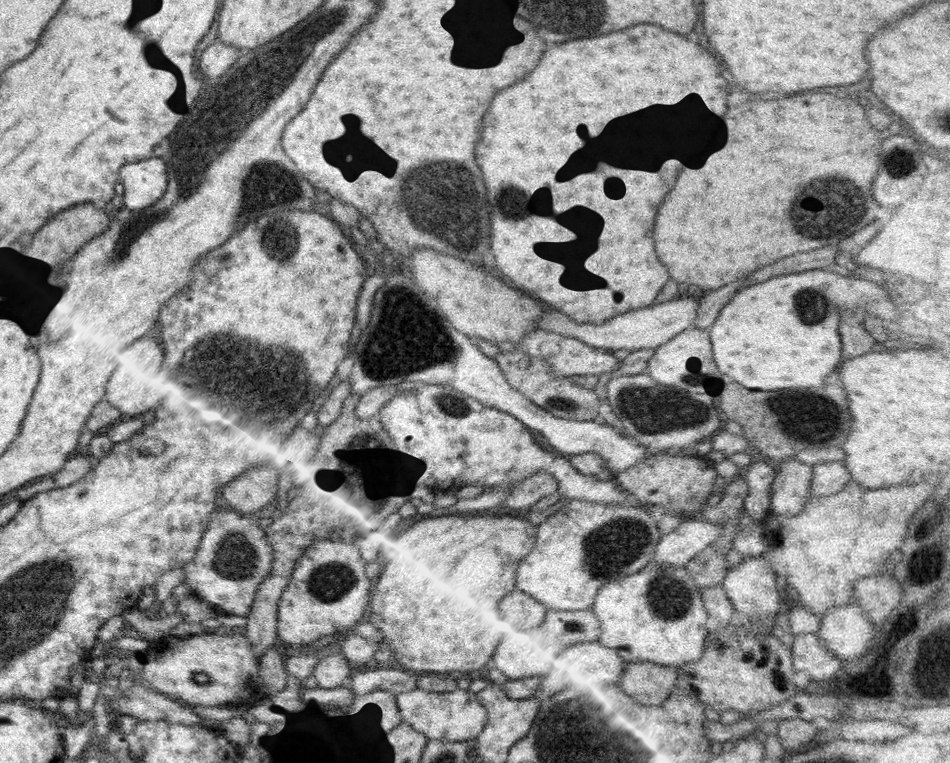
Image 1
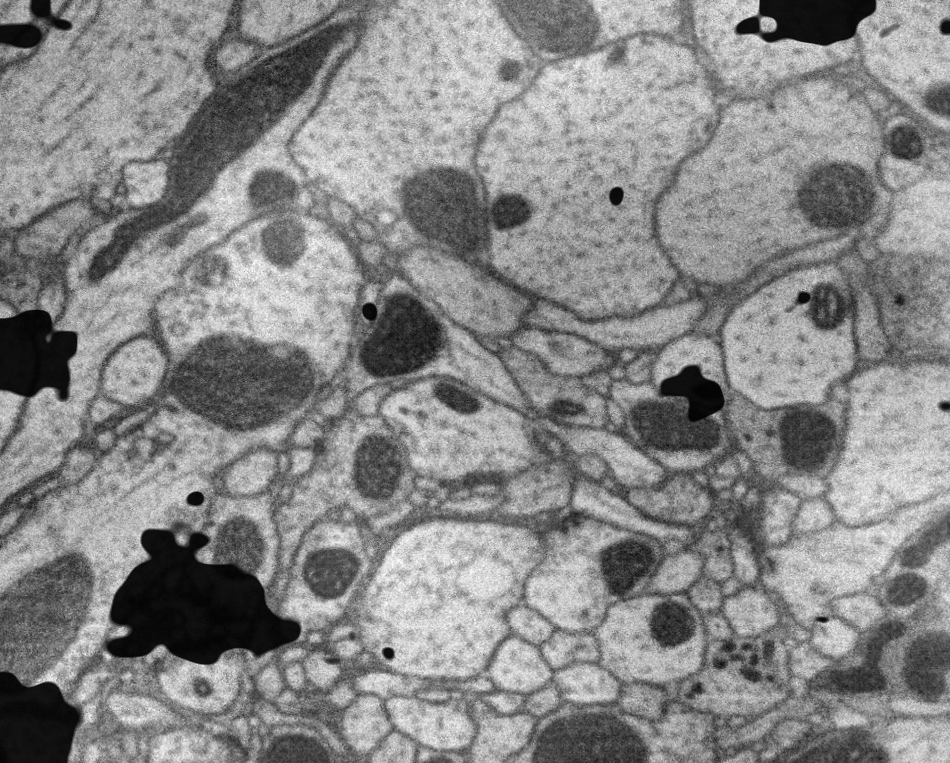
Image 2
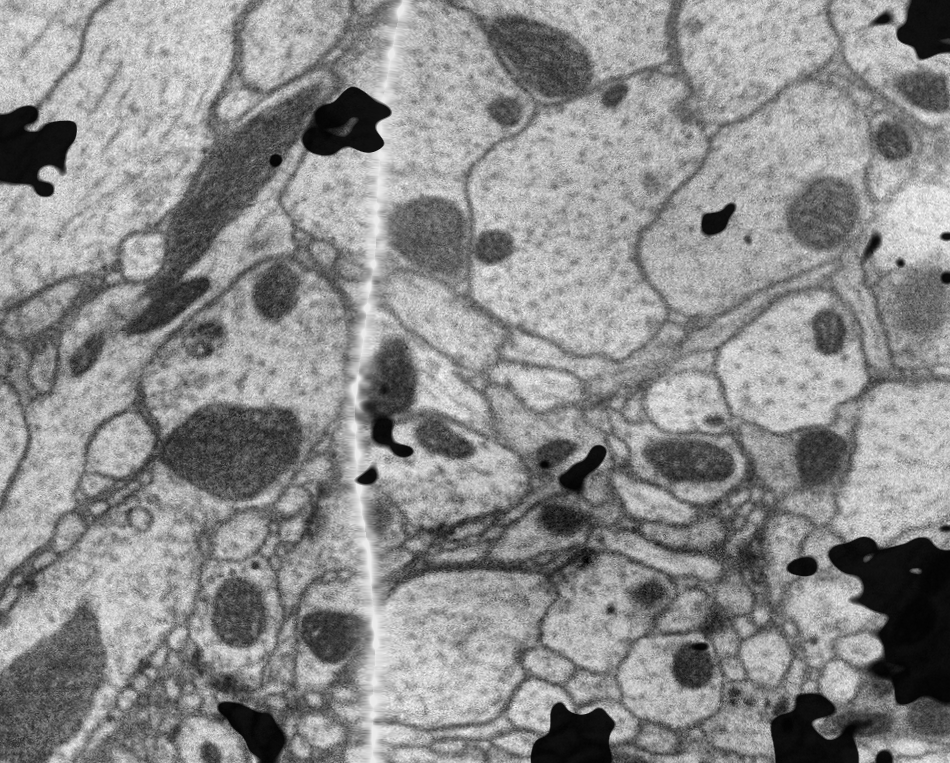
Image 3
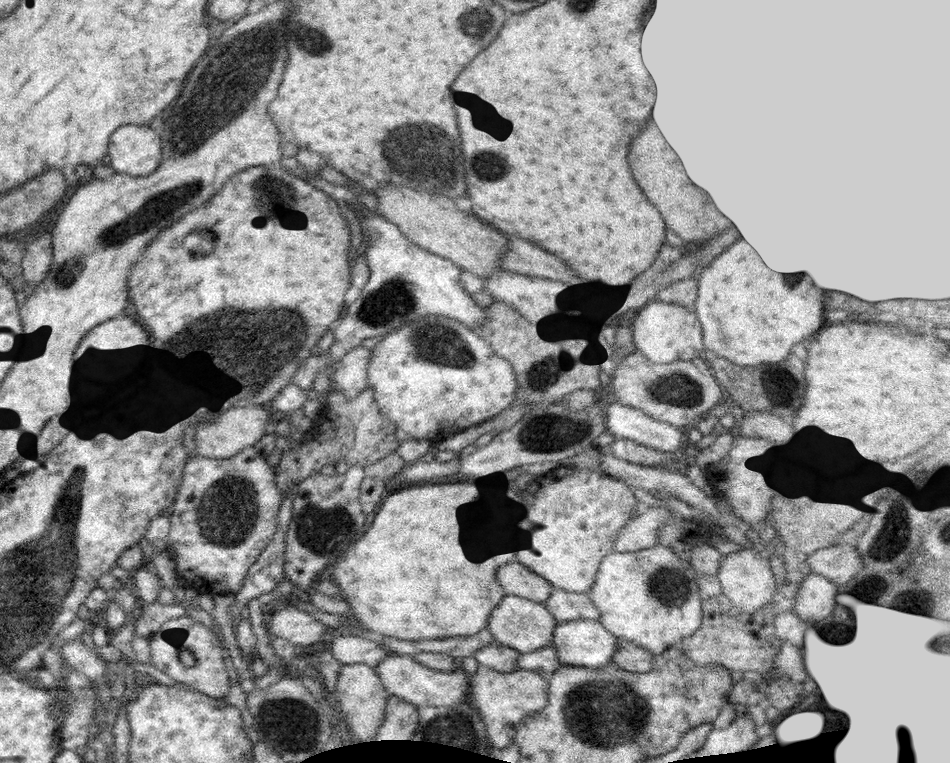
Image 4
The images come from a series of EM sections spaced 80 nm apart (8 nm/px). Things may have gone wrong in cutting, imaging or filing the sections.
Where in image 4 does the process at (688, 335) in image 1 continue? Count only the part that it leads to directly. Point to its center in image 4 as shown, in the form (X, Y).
(663, 333)

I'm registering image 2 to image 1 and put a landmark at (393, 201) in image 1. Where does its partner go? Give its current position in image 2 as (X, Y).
(401, 209)

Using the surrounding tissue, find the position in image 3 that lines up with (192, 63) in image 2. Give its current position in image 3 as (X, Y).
(186, 128)

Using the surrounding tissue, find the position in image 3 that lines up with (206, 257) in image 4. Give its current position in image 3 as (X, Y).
(208, 353)

